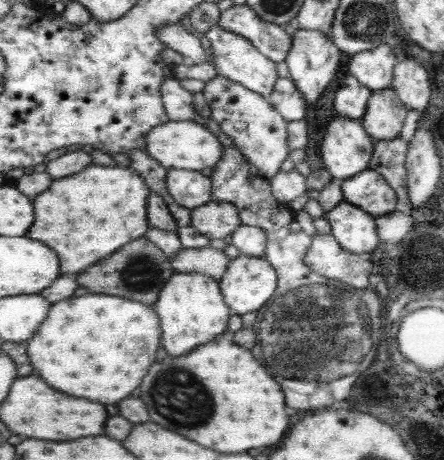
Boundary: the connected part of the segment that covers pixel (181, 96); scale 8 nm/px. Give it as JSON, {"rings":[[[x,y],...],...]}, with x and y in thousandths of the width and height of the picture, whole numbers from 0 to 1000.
{"rings":[[[394,167],[374,172],[363,185],[360,202],[374,254],[381,254],[383,263],[439,261],[446,248],[435,224],[435,202],[412,193],[405,174]]]}

